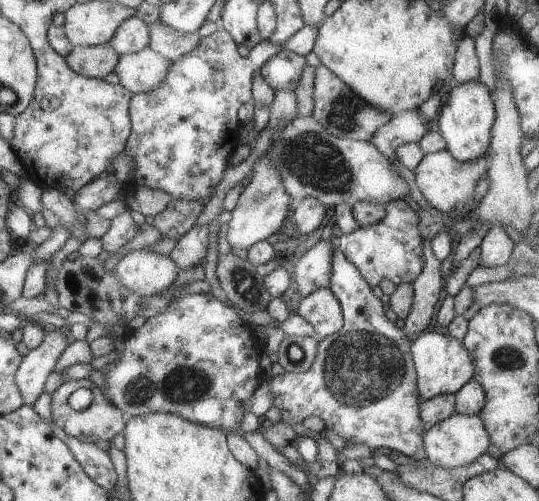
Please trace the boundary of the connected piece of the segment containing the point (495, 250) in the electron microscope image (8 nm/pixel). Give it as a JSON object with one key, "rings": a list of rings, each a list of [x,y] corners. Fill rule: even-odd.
{"rings":[[[494,225],[481,242],[480,264],[483,266],[502,266],[511,260],[516,245],[502,225]]]}

